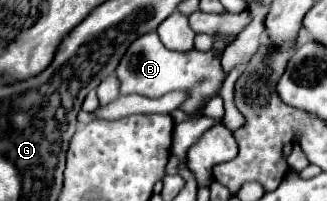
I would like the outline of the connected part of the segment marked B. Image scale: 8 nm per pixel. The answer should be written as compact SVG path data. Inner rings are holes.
M147 33L141 35L139 39L135 39L129 47L129 51L125 53L125 59L121 59L119 67L117 67L117 77L121 81L121 93L129 95L129 93L139 93L145 97L161 97L169 91L175 89L183 89L189 93L189 99L183 103L183 111L185 113L195 113L203 99L217 93L223 85L223 69L221 69L221 59L215 55L215 51L207 51L201 53L197 49L187 51L187 53L177 53L177 51L169 51L161 41L159 35Z

